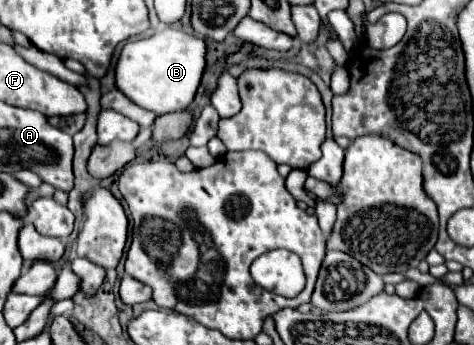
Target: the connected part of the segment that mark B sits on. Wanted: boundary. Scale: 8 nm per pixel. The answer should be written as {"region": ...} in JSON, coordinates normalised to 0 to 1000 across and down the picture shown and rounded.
{"region":[[[346,81],[316,110],[270,122],[245,191],[245,249],[278,296],[329,330],[380,325],[401,307],[435,197],[435,116],[384,87]]]}

